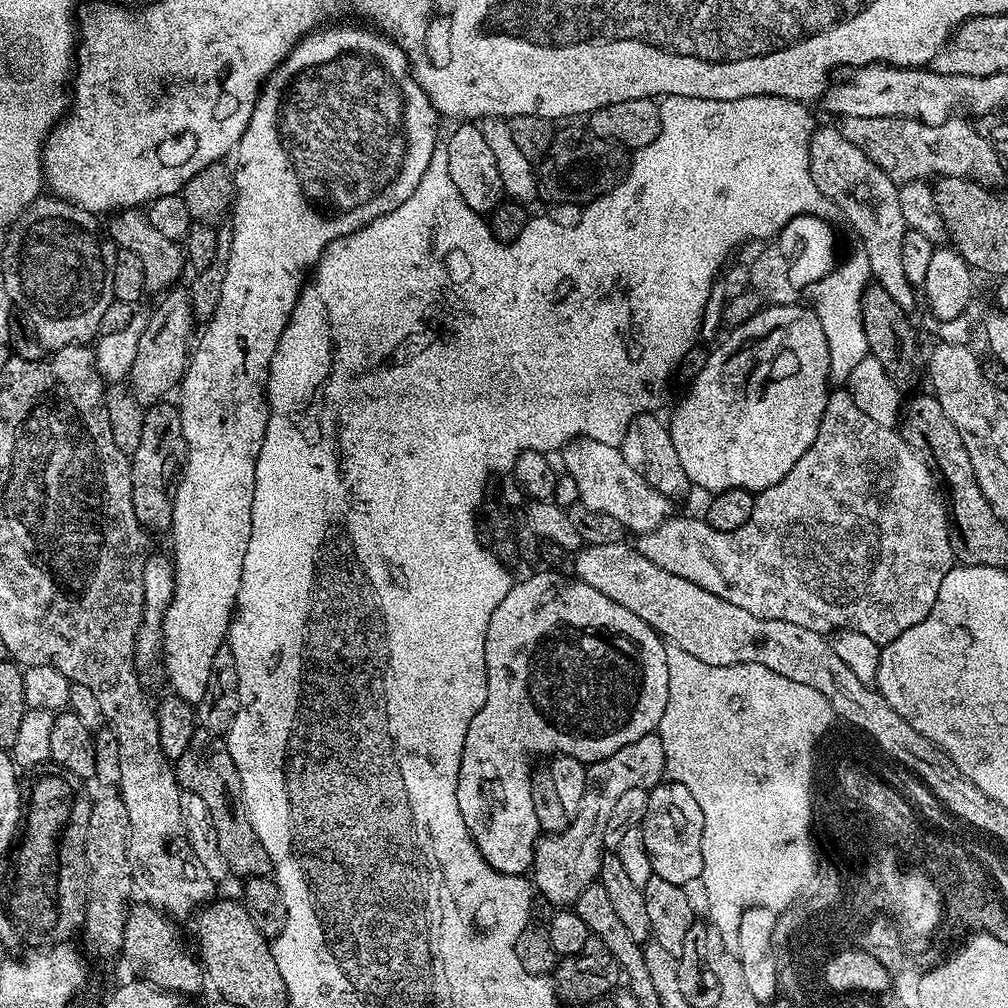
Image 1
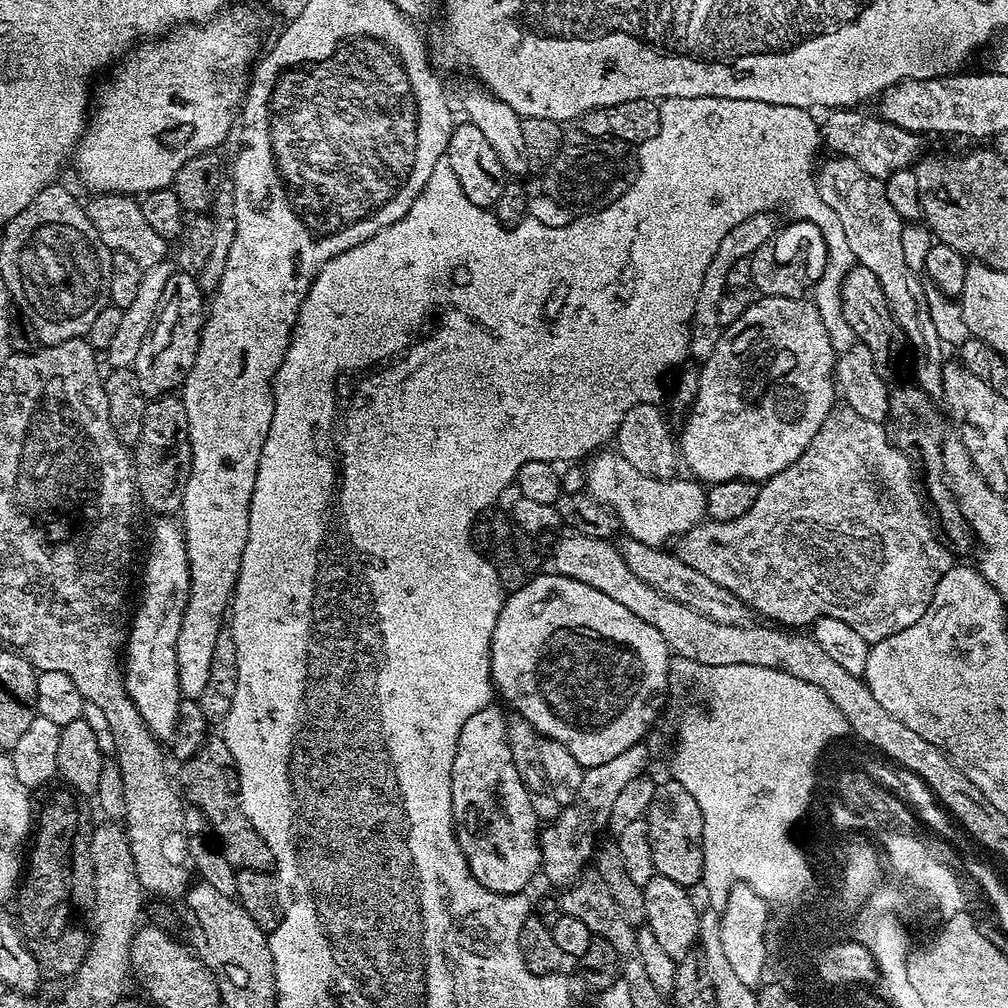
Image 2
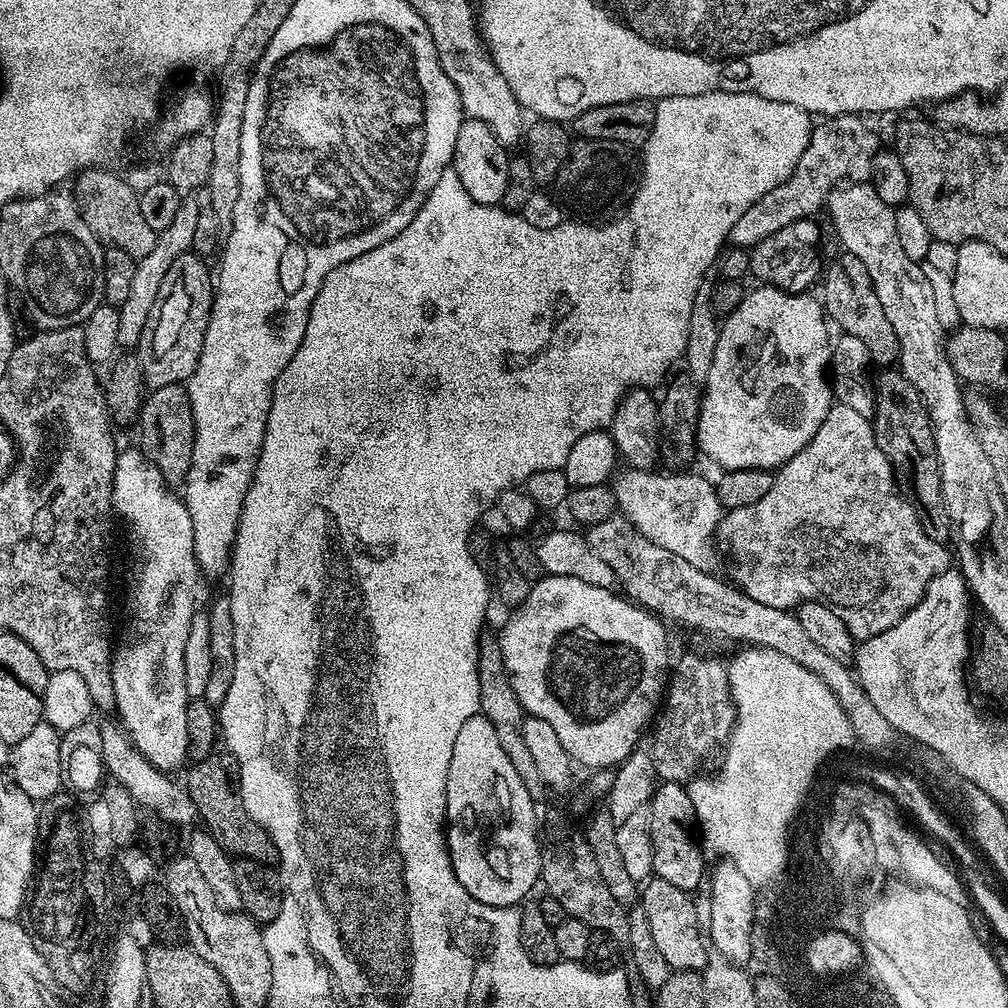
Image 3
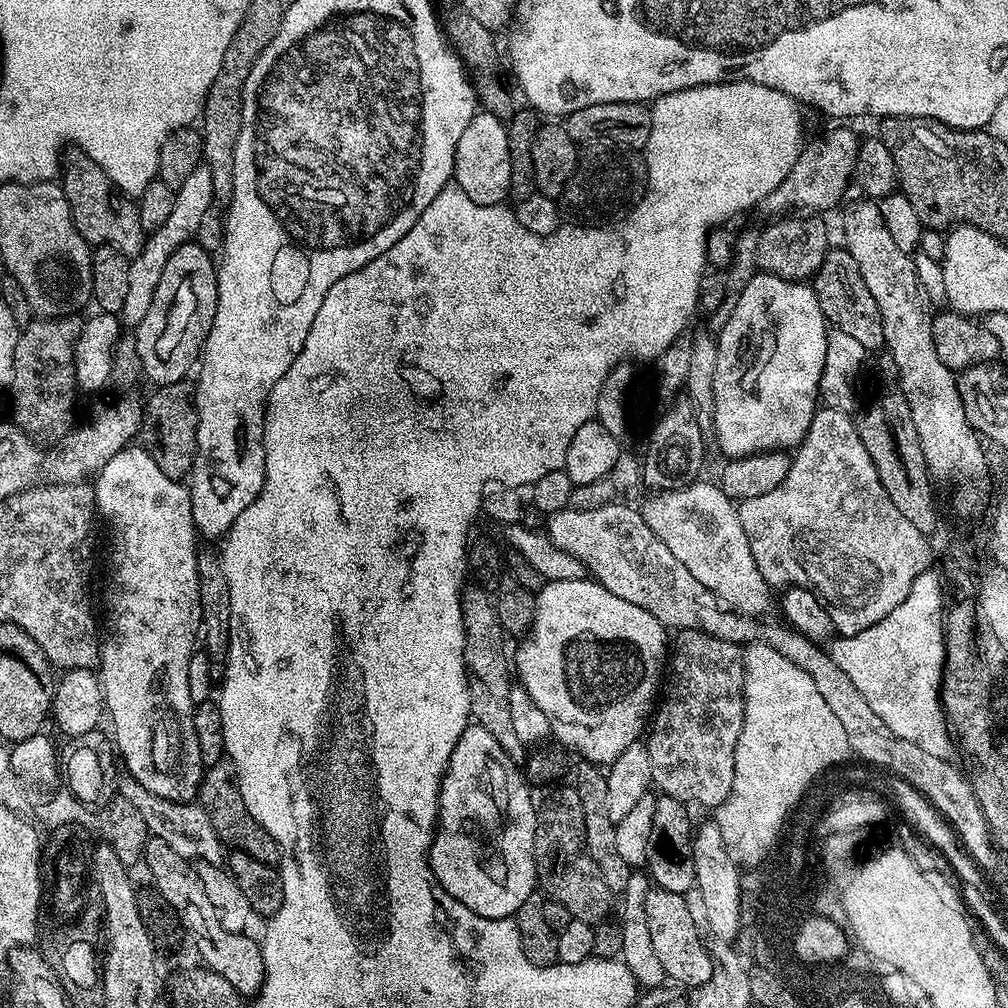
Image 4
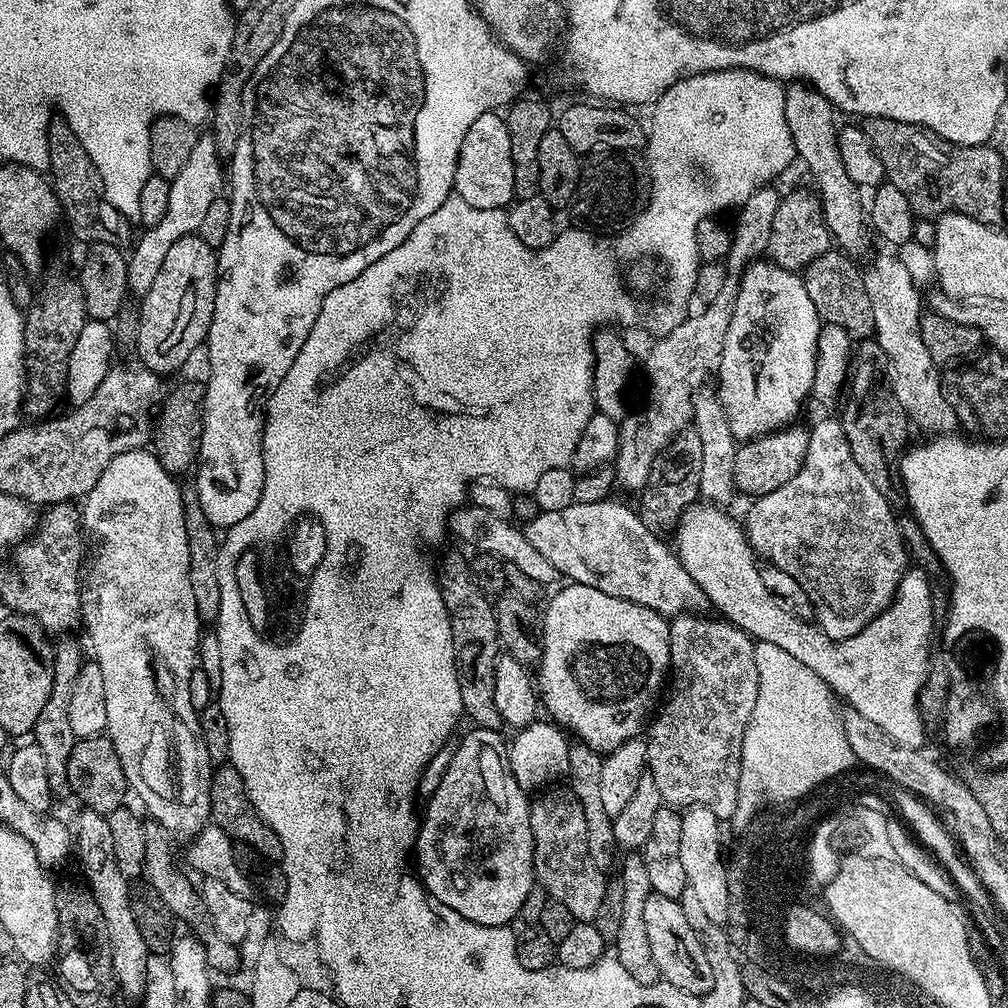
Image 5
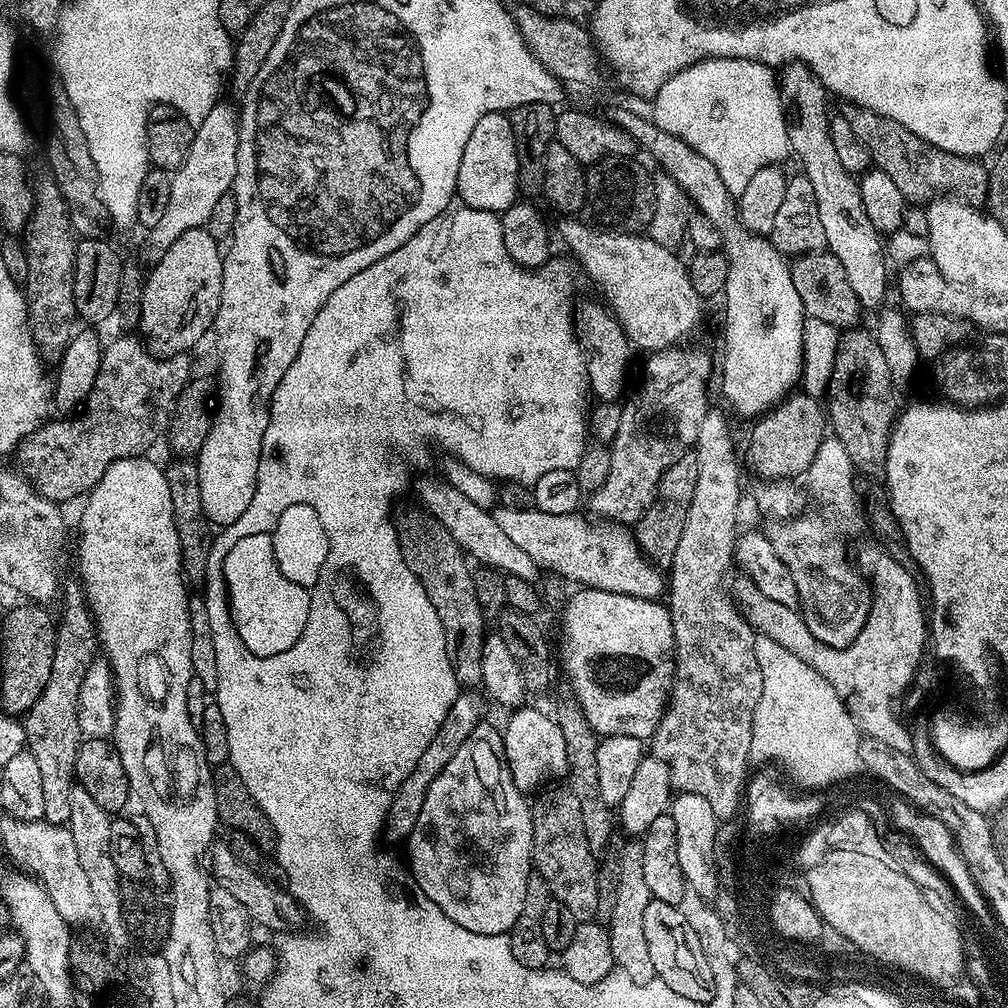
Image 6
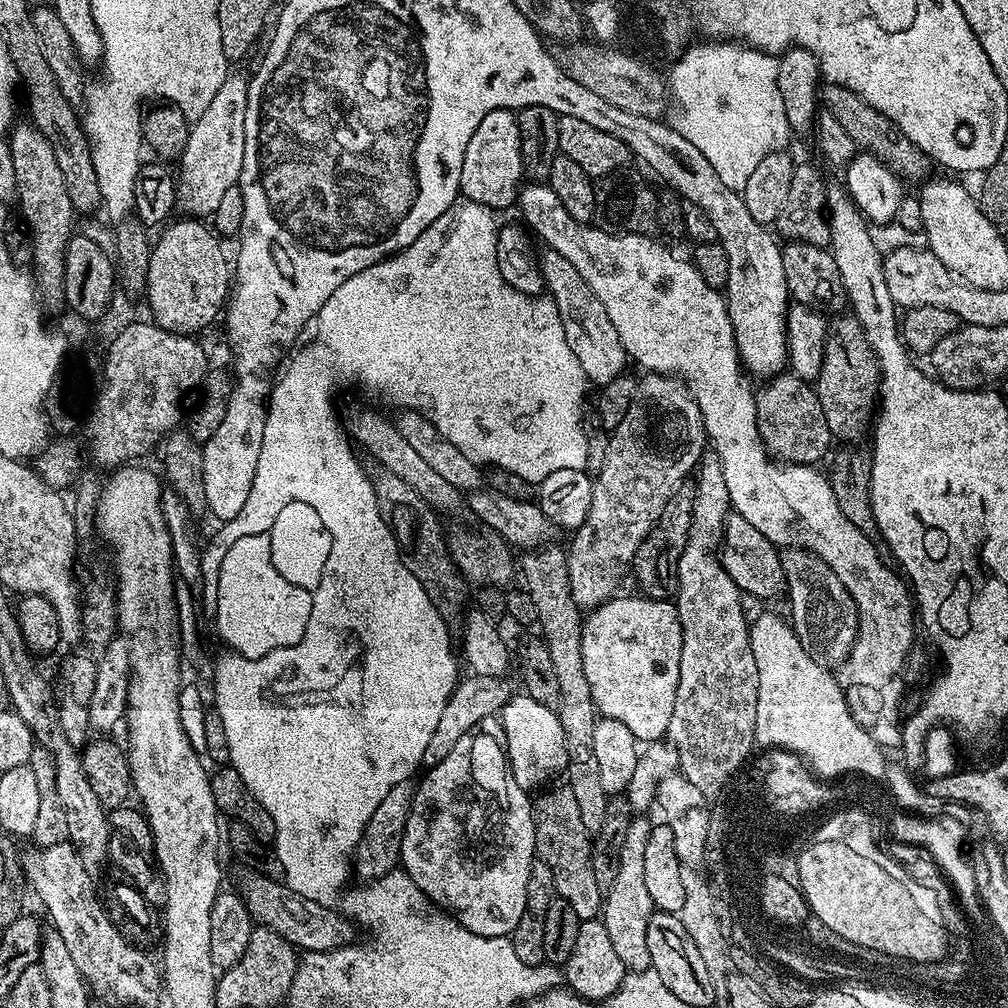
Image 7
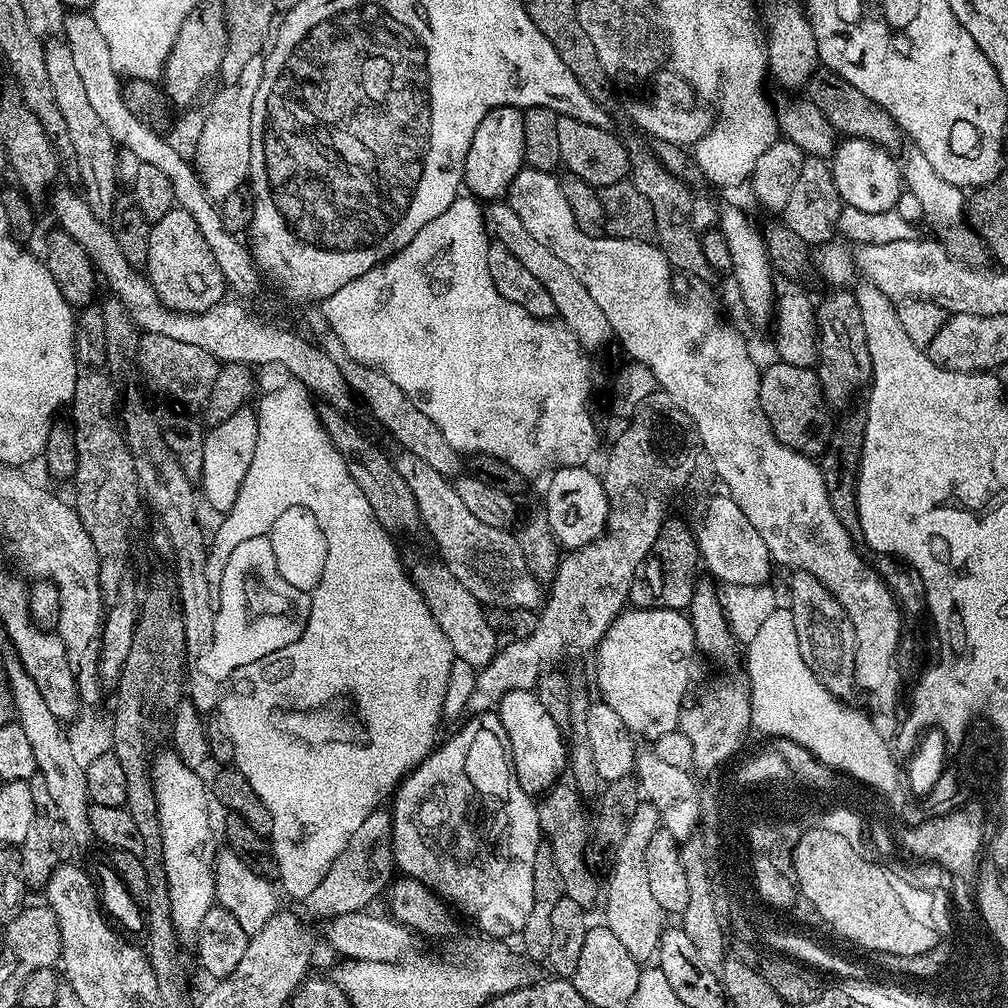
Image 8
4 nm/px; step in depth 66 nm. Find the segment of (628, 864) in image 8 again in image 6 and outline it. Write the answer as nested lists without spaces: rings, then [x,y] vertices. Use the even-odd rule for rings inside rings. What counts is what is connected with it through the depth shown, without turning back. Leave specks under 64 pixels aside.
[[[634,838],[624,844],[618,853],[620,873],[618,874],[618,898],[614,898],[614,910],[606,921],[610,938],[610,954],[613,965],[619,971],[630,974],[634,982],[650,982],[656,979],[654,961],[650,959],[650,950],[646,947],[646,930],[642,930],[642,917],[646,906],[653,900],[646,887],[646,873],[642,871],[642,839]]]

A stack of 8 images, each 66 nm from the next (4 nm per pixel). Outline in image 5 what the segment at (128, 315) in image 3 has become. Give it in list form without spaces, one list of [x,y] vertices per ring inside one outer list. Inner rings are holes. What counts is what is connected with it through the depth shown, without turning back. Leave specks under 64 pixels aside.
[[[201,135],[194,150],[190,150],[190,158],[186,158],[186,166],[182,166],[182,170],[178,170],[176,177],[170,181],[170,202],[162,222],[153,228],[144,228],[141,236],[139,233],[131,245],[132,252],[128,256],[128,290],[133,297],[142,298],[146,290],[150,290],[154,278],[158,278],[158,270],[162,270],[167,252],[174,246],[174,242],[178,242],[178,238],[199,233],[214,198],[222,195],[226,188],[226,168],[225,165],[224,168],[220,165],[220,161],[222,155],[214,136]]]

